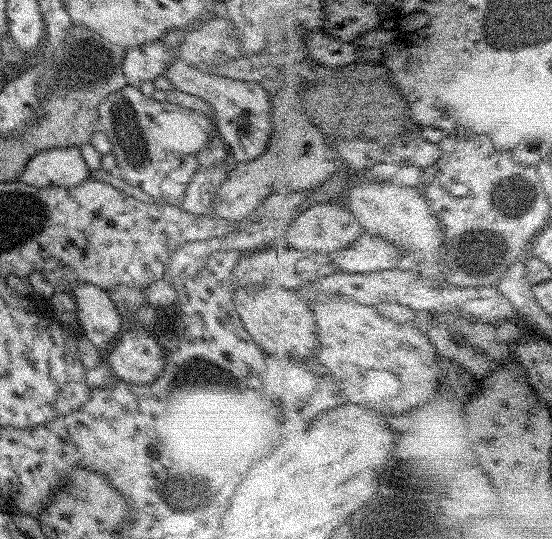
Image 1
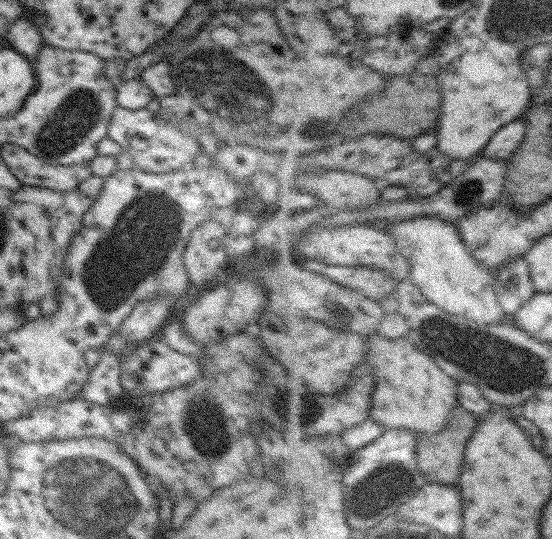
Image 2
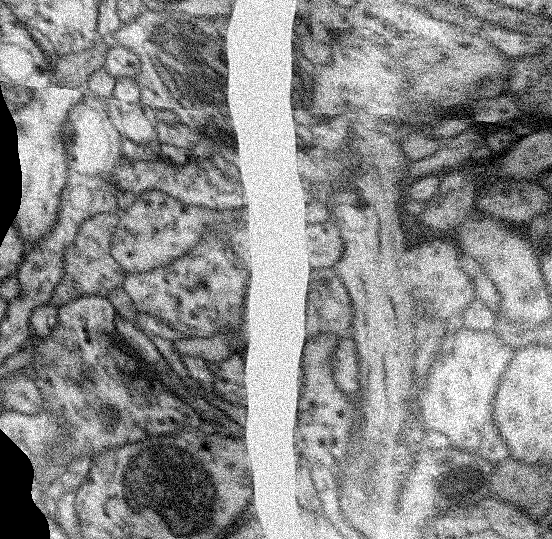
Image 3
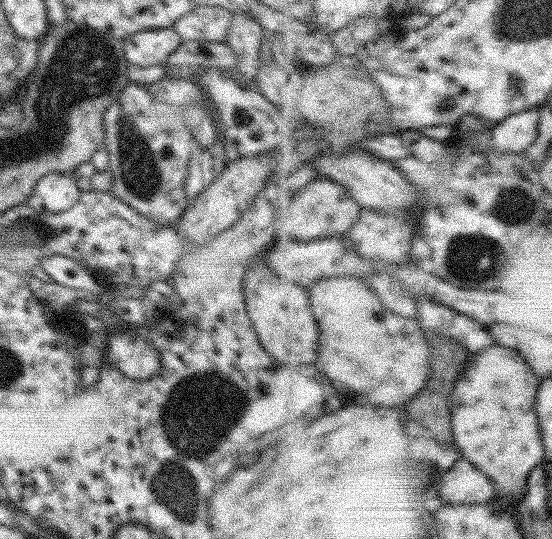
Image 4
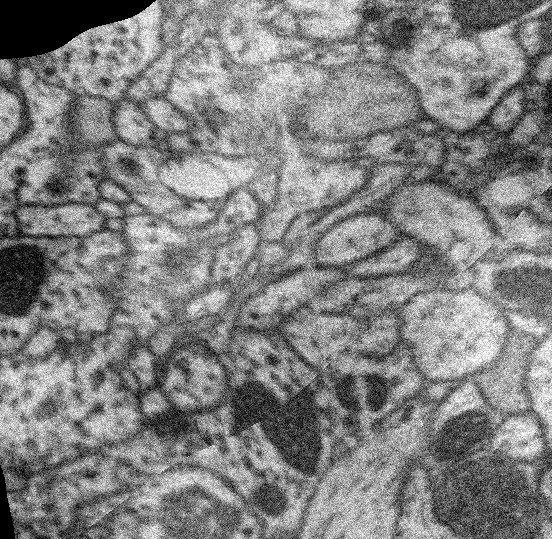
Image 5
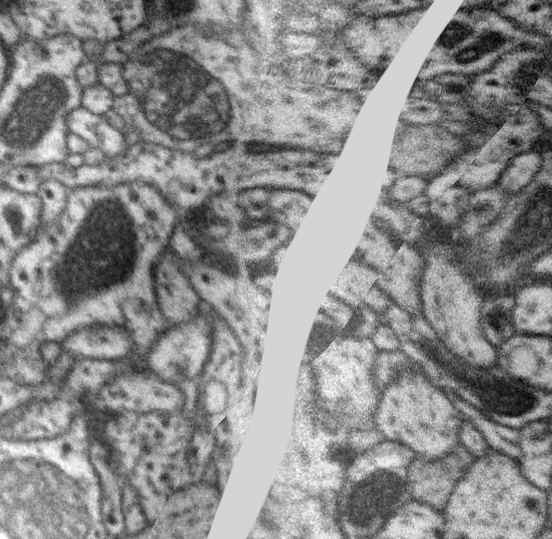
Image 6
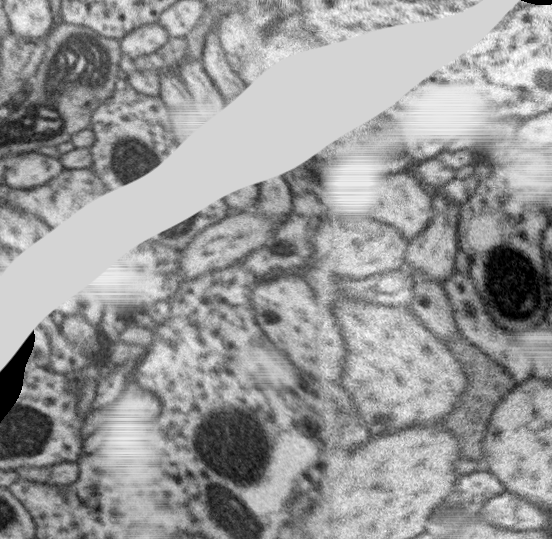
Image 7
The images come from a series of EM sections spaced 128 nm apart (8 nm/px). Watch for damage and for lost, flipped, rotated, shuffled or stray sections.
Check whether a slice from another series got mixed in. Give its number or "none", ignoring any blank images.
none

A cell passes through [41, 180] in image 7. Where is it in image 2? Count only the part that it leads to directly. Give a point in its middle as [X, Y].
[27, 168]

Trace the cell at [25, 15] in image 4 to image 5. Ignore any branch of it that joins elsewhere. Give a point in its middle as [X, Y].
[0, 109]

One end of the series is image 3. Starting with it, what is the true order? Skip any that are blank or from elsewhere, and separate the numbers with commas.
3, 6, 2, 5, 1, 4, 7

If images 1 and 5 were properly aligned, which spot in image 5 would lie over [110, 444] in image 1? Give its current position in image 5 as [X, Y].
[206, 457]

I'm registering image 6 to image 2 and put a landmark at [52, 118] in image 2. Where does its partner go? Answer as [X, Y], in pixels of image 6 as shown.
[20, 106]

